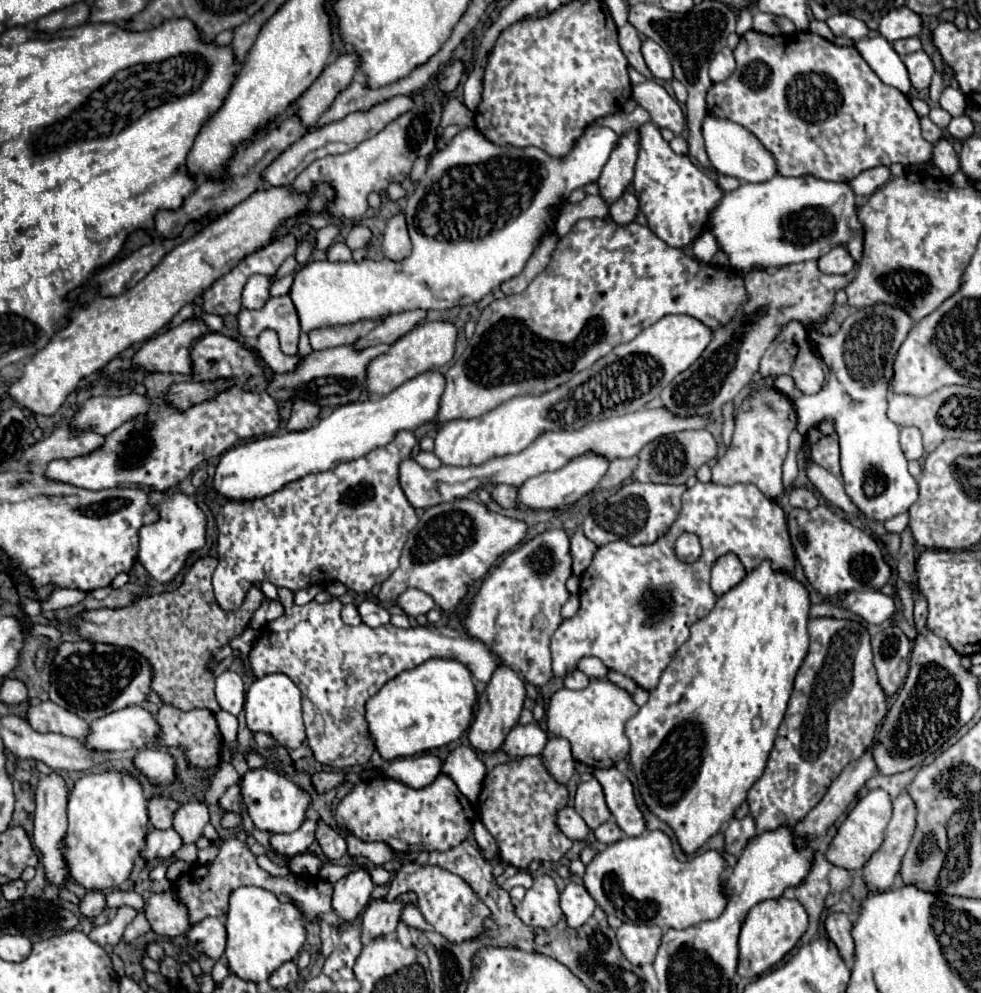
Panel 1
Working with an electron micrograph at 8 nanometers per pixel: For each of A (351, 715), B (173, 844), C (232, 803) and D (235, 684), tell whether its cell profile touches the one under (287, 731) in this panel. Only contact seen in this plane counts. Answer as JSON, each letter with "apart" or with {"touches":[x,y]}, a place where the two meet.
{"A":{"touches":[299,691]},"B":"apart","C":"apart","D":{"touches":[244,700]}}

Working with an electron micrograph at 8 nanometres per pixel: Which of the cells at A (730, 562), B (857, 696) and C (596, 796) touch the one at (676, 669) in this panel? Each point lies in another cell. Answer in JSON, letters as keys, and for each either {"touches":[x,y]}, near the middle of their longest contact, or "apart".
{"A":{"touches":[733,587]},"B":{"touches":[785,710]},"C":"apart"}

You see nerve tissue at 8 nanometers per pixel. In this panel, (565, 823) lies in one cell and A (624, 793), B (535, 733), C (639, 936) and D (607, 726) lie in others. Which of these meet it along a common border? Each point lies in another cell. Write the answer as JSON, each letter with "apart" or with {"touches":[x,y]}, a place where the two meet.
{"A":"apart","B":"apart","C":"apart","D":"apart"}

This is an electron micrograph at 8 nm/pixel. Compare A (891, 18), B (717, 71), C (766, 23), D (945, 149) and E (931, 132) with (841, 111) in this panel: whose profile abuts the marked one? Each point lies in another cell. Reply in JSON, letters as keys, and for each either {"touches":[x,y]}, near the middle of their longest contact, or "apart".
{"A":"apart","B":{"touches":[731,72]},"C":{"touches":[765,33]},"D":{"touches":[930,153]},"E":{"touches":[921,132]}}

